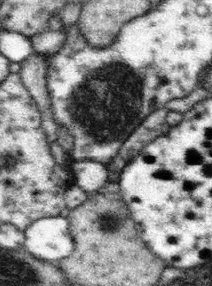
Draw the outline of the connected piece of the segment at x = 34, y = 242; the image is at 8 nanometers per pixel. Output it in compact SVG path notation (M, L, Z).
M60 215L36 219L24 235L22 249L41 261L58 263L71 254L70 249L74 249L69 221Z

